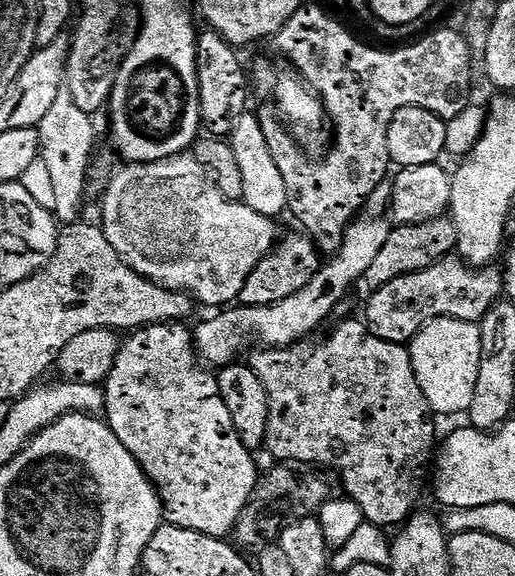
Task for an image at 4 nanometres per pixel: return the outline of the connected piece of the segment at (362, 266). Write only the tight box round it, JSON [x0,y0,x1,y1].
[193,182,393,366]

